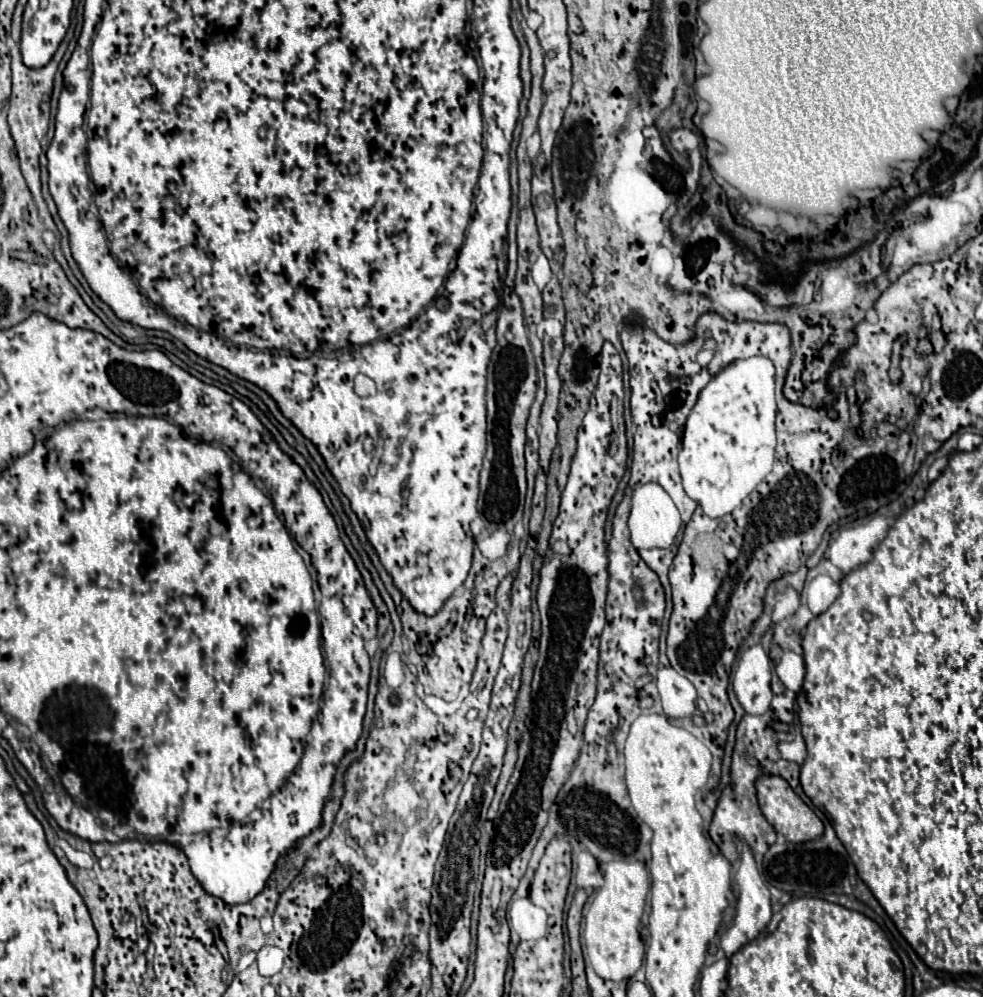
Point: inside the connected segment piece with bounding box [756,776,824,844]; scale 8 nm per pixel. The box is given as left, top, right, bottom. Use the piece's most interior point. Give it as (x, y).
(783, 808)

